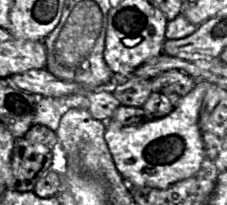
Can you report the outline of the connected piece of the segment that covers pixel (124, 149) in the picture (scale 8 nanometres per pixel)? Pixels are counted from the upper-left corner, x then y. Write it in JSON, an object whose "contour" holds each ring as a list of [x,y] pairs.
{"contour":[[[197,81],[195,88],[179,99],[169,115],[143,125],[109,127],[105,122],[104,137],[113,162],[133,188],[167,189],[198,172],[206,157],[199,130],[200,108],[210,85],[206,81]]]}

